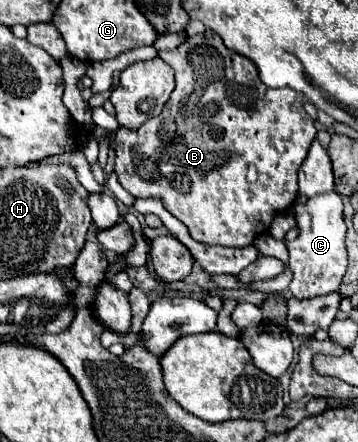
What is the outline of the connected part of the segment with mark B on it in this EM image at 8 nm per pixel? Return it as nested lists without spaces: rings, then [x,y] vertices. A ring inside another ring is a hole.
[[[212,30],[188,36],[176,50],[164,50],[160,58],[174,68],[176,88],[164,110],[144,122],[144,126],[134,132],[128,128],[116,130],[114,170],[118,180],[134,198],[162,200],[166,210],[188,226],[194,240],[244,248],[256,236],[268,232],[278,214],[286,214],[294,206],[298,198],[298,168],[316,138],[314,120],[302,108],[300,92],[266,88],[258,78],[256,66],[228,50]]]

